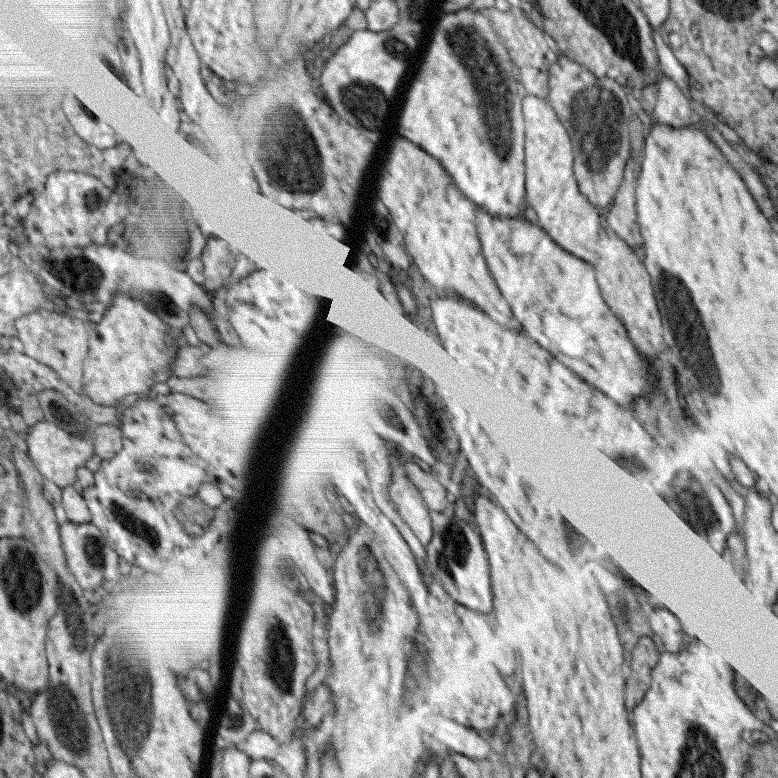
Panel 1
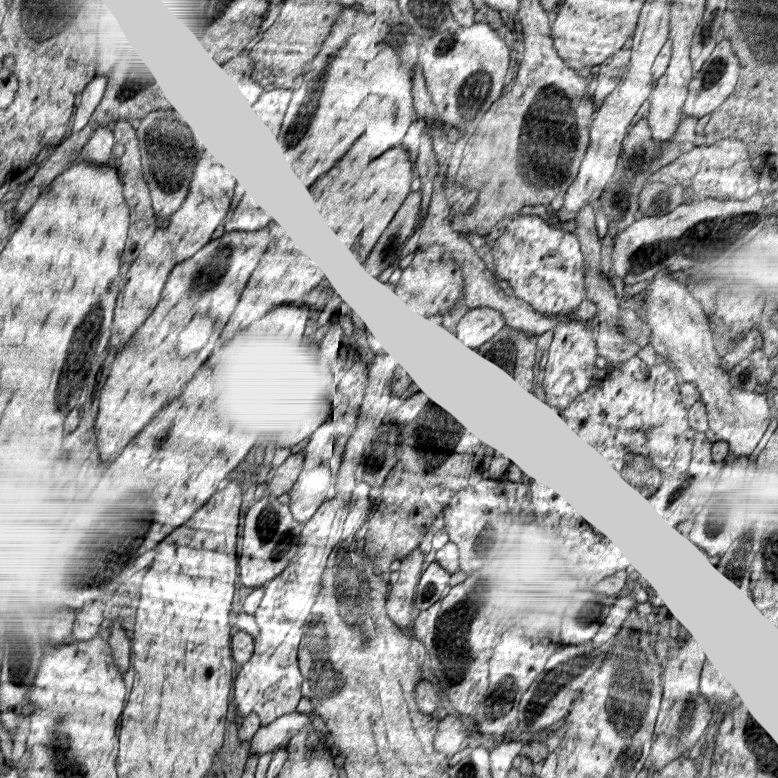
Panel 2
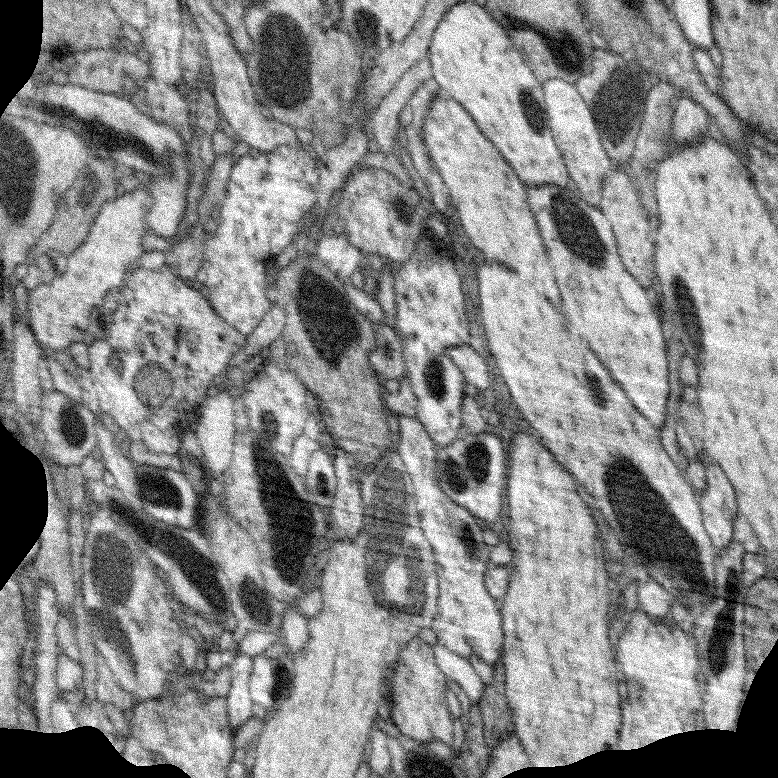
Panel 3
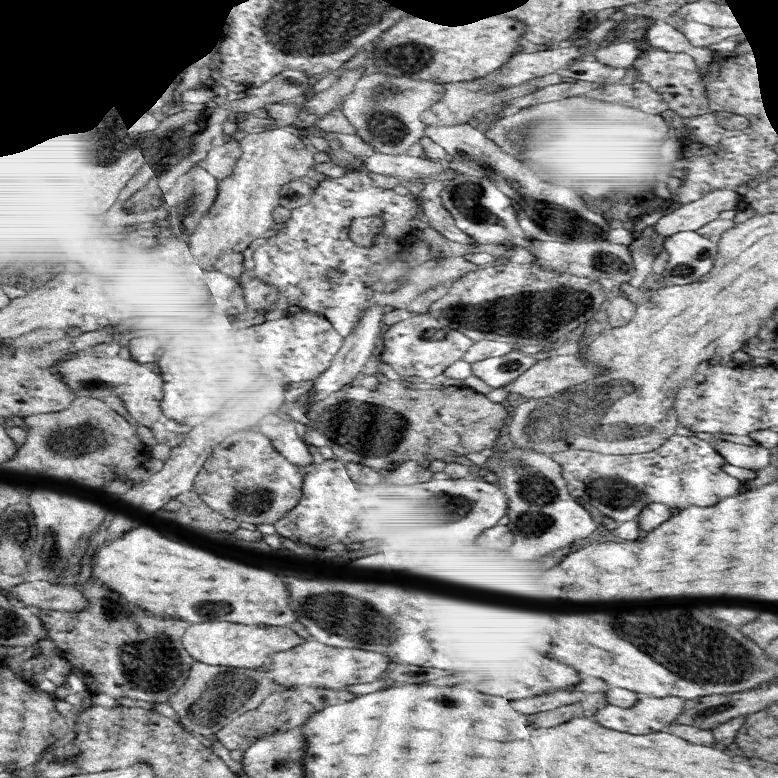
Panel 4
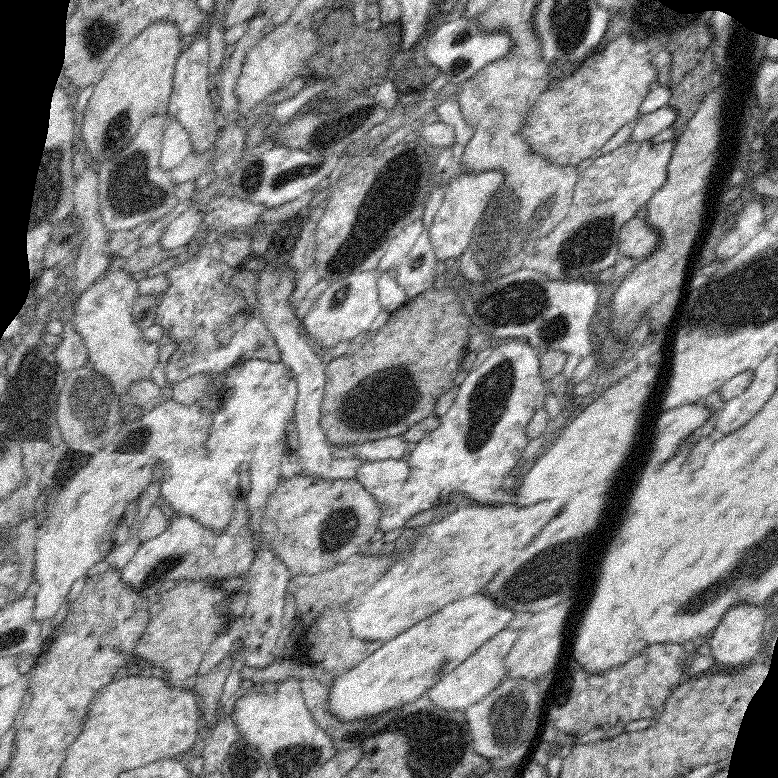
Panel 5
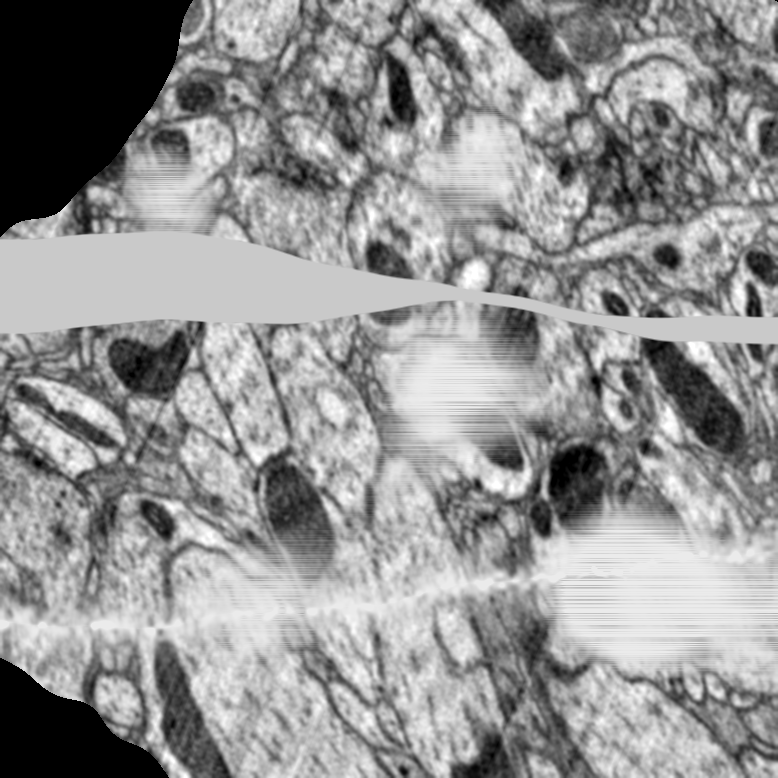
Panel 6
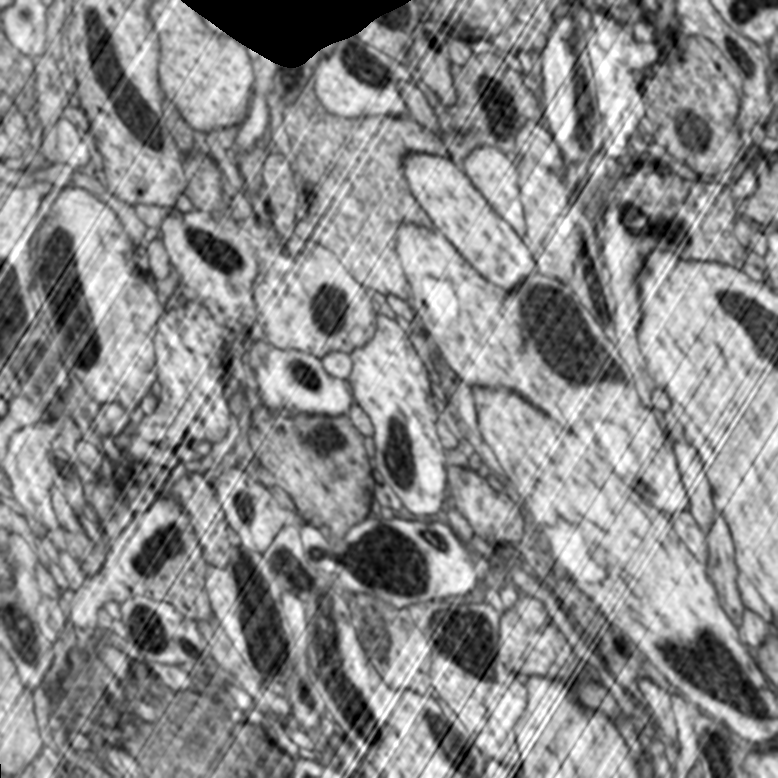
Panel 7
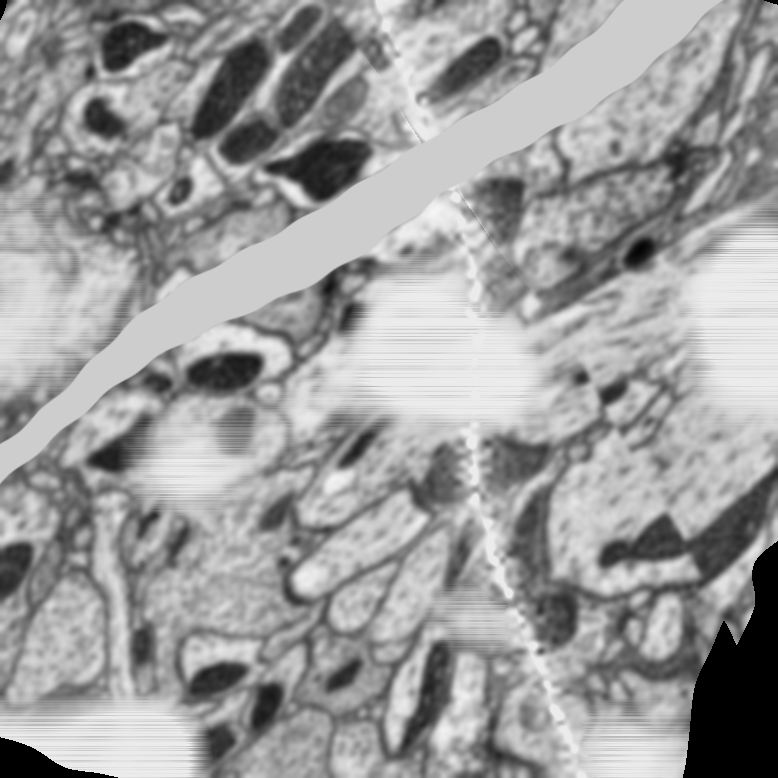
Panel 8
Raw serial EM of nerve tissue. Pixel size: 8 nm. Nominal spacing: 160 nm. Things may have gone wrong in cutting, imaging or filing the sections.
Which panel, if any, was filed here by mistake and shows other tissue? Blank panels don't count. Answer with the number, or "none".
none

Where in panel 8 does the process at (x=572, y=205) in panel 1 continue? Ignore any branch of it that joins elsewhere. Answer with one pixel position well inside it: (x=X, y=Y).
(x=350, y=609)

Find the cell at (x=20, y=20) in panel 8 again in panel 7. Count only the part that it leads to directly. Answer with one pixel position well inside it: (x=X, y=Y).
(x=52, y=621)

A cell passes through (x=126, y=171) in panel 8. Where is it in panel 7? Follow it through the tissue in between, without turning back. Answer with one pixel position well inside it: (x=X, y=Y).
(x=211, y=521)

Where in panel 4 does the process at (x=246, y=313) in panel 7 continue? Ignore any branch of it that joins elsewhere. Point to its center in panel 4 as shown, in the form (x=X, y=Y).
(x=141, y=390)

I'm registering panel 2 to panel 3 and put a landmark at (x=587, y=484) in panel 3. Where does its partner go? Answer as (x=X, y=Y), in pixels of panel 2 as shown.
(x=169, y=530)

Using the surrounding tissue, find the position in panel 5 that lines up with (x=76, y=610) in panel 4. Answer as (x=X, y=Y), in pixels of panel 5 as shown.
(x=356, y=767)

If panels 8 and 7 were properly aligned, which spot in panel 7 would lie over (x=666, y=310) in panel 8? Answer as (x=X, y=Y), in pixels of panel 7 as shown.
(x=657, y=588)

